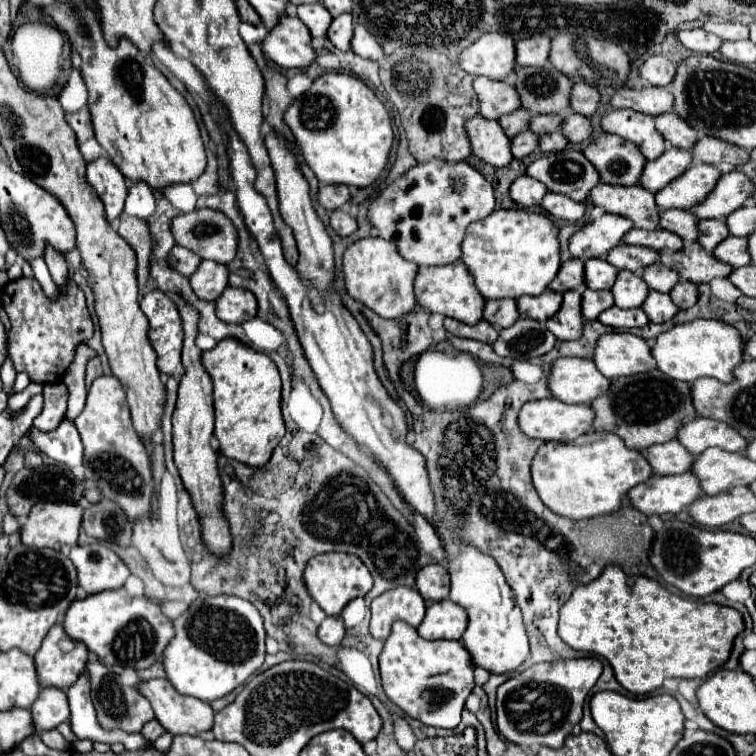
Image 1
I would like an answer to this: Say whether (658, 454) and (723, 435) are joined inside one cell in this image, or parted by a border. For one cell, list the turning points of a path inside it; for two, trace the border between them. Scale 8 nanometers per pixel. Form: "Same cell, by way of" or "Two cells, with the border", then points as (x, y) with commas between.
Two cells, with the border (676, 438), (678, 439), (678, 442), (681, 442), (695, 457)

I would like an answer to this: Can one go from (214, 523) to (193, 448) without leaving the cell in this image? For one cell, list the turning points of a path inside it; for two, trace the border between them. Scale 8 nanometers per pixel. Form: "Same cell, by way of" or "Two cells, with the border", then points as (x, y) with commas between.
Same cell, by way of (202, 480)

